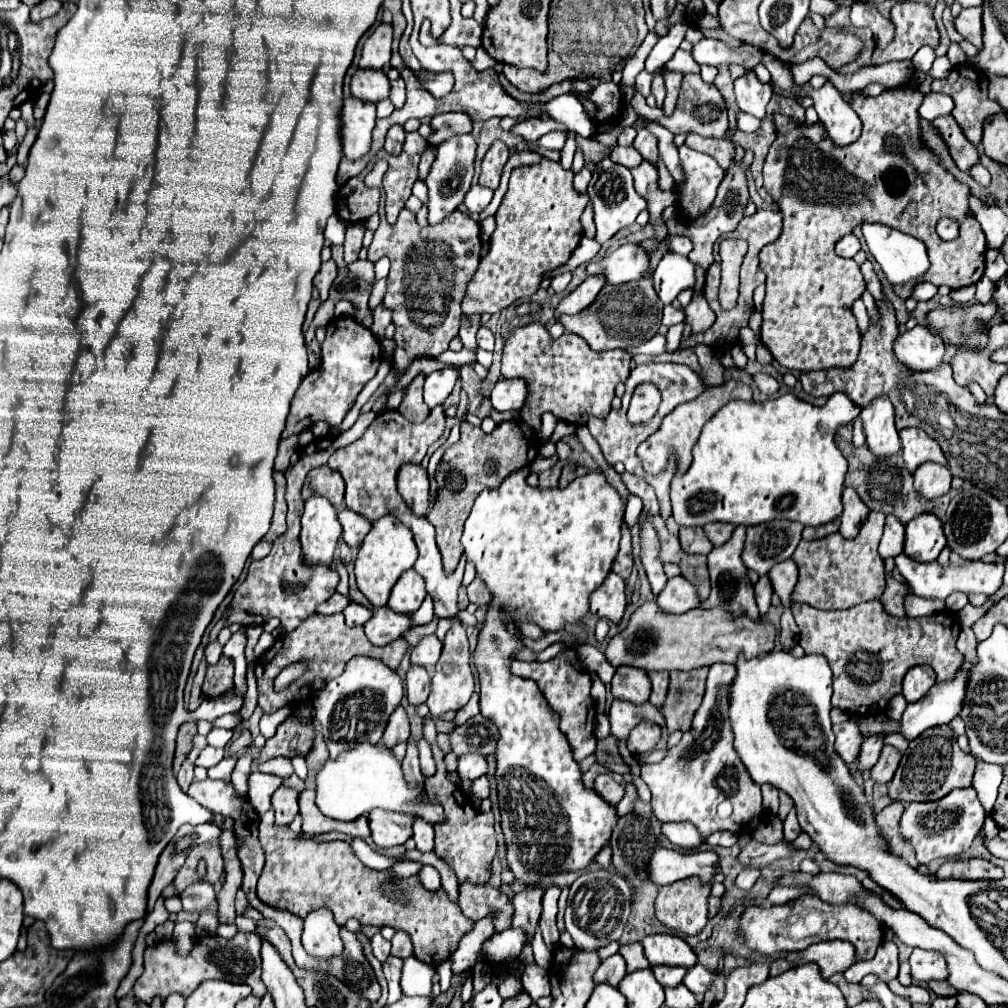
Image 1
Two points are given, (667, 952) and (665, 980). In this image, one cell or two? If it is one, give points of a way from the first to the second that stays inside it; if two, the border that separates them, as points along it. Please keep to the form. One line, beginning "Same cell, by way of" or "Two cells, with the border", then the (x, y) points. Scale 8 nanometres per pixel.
Two cells, with the border (653, 967), (664, 965), (673, 967), (686, 967), (689, 969)

